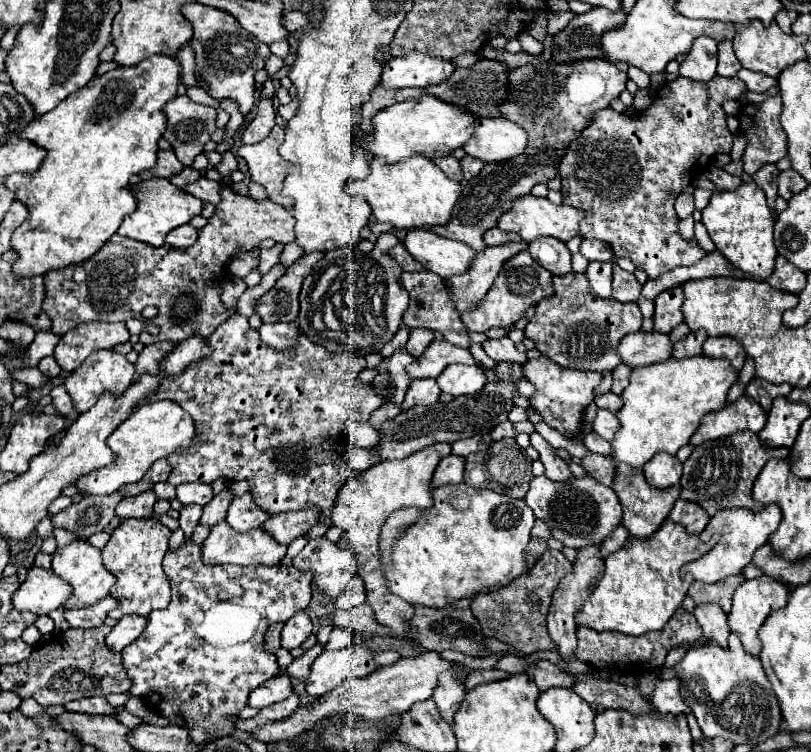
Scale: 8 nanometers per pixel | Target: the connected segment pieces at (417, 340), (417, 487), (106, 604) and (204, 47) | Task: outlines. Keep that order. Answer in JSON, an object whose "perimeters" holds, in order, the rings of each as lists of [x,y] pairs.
{"perimeters":[[[[412,328],[410,330],[410,338],[408,338],[408,344],[406,344],[406,350],[418,358],[426,348],[428,344],[434,340],[434,334],[432,330],[426,330],[426,328]]],[[[432,444],[408,458],[402,460],[382,460],[350,480],[346,480],[344,488],[340,490],[336,504],[330,514],[330,522],[344,530],[342,540],[338,546],[342,550],[348,550],[356,556],[358,562],[358,576],[364,580],[366,586],[366,602],[374,610],[376,622],[380,626],[386,626],[394,638],[404,638],[410,642],[410,646],[416,646],[414,638],[408,638],[406,634],[412,634],[414,628],[410,624],[414,616],[414,606],[408,602],[388,594],[386,582],[384,582],[384,568],[380,560],[380,530],[388,516],[400,508],[418,508],[418,510],[428,510],[432,506],[432,492],[430,492],[430,480],[432,474],[438,466],[438,462],[450,454],[450,444]]],[[[106,596],[98,604],[80,608],[80,610],[66,610],[66,620],[72,628],[96,628],[102,626],[108,612],[118,606],[118,600],[112,596]]],[[[190,2],[182,6],[182,14],[192,22],[194,26],[194,36],[192,36],[192,46],[196,52],[196,76],[202,82],[202,88],[216,100],[220,98],[234,98],[240,104],[240,112],[248,114],[256,88],[254,88],[254,74],[264,68],[266,58],[272,54],[266,44],[260,44],[250,32],[244,32],[240,22],[212,6],[204,6],[200,2]]]]}

